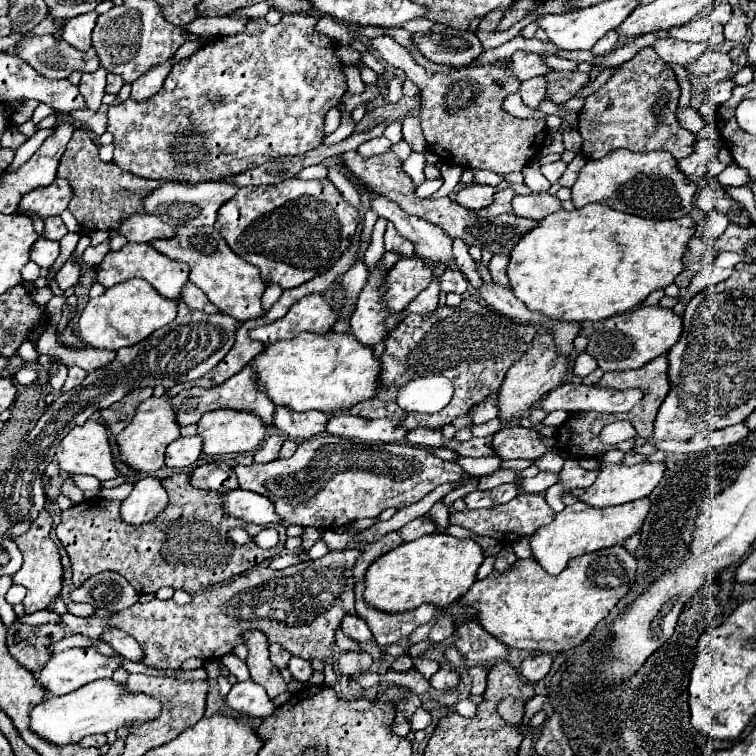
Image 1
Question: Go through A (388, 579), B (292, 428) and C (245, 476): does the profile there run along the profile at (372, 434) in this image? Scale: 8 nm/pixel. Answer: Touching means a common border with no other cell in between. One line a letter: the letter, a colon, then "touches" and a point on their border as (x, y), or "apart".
A: apart
B: touches (325, 423)
C: touches (395, 442)

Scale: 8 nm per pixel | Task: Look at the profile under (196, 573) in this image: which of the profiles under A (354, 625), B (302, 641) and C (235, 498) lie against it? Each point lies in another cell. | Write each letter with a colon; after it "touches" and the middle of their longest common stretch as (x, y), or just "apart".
A: apart
B: touches (231, 579)
C: touches (240, 518)

